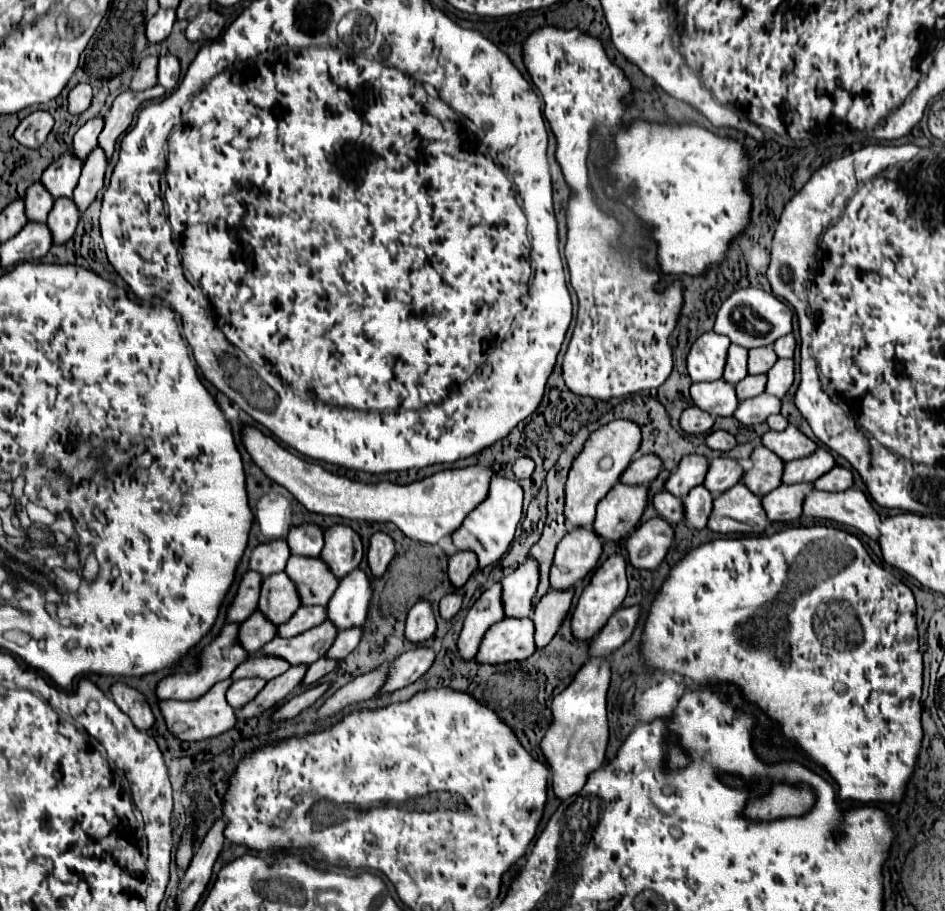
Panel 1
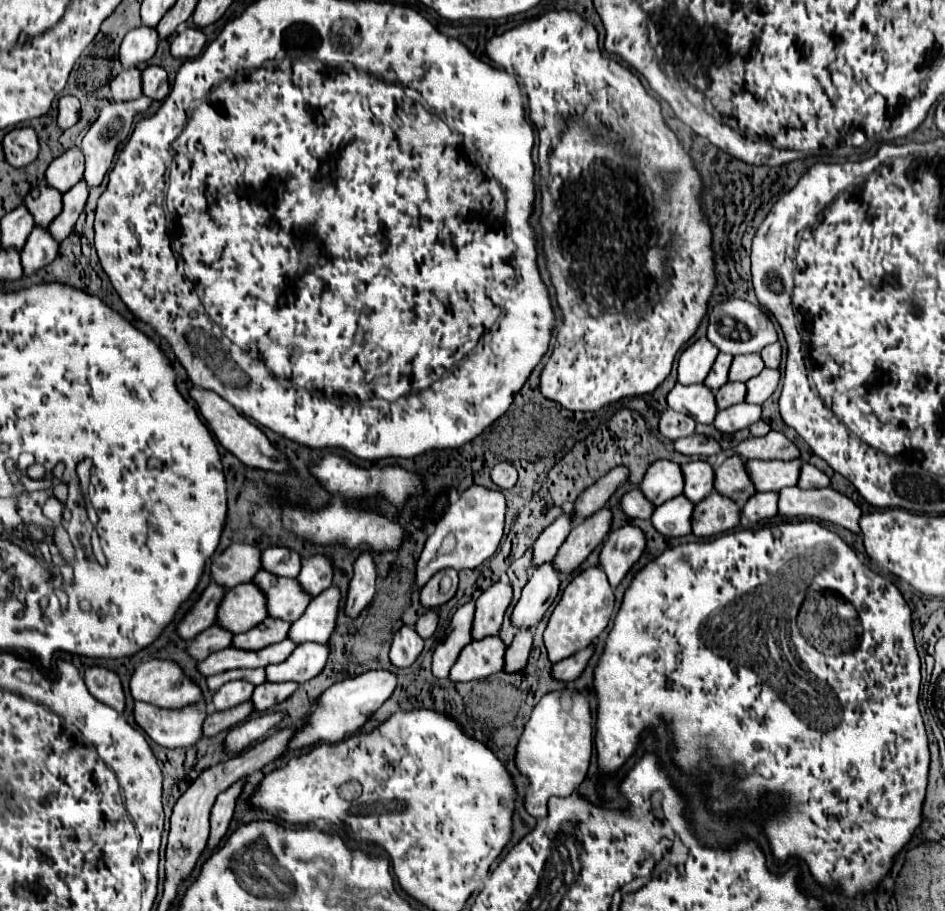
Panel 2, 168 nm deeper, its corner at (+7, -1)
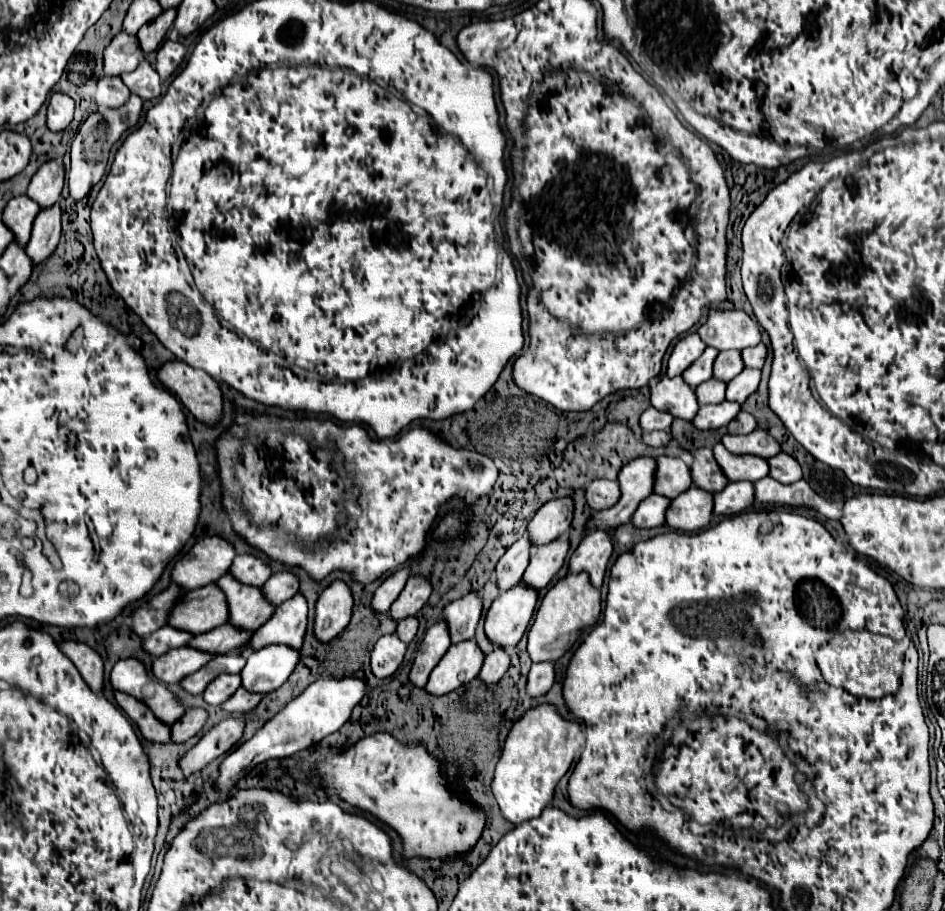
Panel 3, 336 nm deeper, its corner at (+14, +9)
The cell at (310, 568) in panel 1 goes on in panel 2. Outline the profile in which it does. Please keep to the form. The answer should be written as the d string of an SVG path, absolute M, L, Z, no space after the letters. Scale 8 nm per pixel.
M261 569L259 575L253 577L253 583L269 595L269 617L297 621L311 601L311 595L293 577L279 577Z

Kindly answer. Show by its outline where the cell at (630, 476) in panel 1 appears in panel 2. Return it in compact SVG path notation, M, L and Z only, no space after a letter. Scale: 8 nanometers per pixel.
M619 465L611 469L605 477L601 477L597 483L593 483L589 489L581 493L581 497L575 503L575 517L589 517L601 507L607 505L609 497L617 491L621 483L629 481L629 469Z

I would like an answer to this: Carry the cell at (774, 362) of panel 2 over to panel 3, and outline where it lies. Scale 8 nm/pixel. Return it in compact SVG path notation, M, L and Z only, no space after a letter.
M760 343L760 345L750 347L750 349L744 349L744 351L740 351L740 353L742 353L742 361L744 361L744 365L746 365L748 369L762 369L768 351L766 351L766 347Z

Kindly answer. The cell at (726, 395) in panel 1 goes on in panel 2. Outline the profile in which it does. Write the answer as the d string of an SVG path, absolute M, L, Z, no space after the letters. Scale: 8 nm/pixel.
M677 383L667 395L667 403L673 411L691 415L699 423L713 423L717 415L715 393L705 385L681 385Z

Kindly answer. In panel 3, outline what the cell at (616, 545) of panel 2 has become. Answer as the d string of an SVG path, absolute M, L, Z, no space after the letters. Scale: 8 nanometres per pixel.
M594 531L582 539L568 563L568 573L588 573L590 585L600 589L606 563L612 555L612 537L602 531Z

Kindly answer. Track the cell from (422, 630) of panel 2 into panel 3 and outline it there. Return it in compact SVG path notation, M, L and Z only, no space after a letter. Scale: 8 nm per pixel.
M408 617L406 621L400 621L398 627L396 627L396 635L398 635L400 641L404 641L406 645L414 639L416 631L418 631L418 621L416 621L416 617Z

